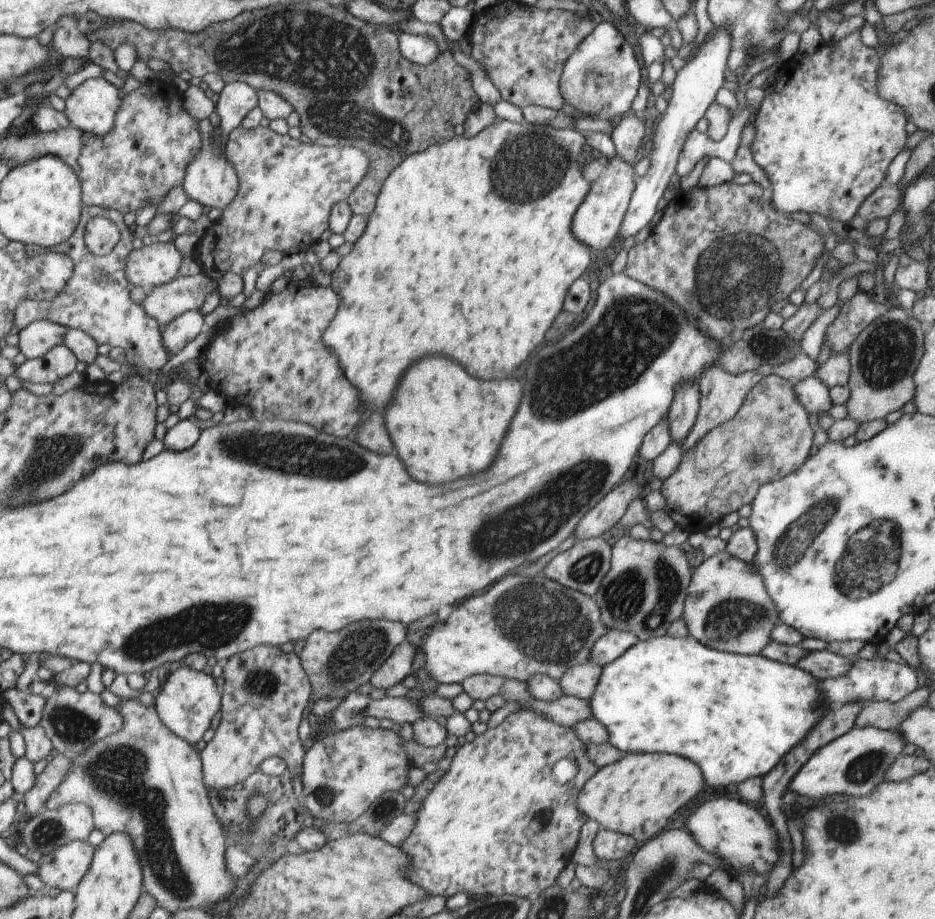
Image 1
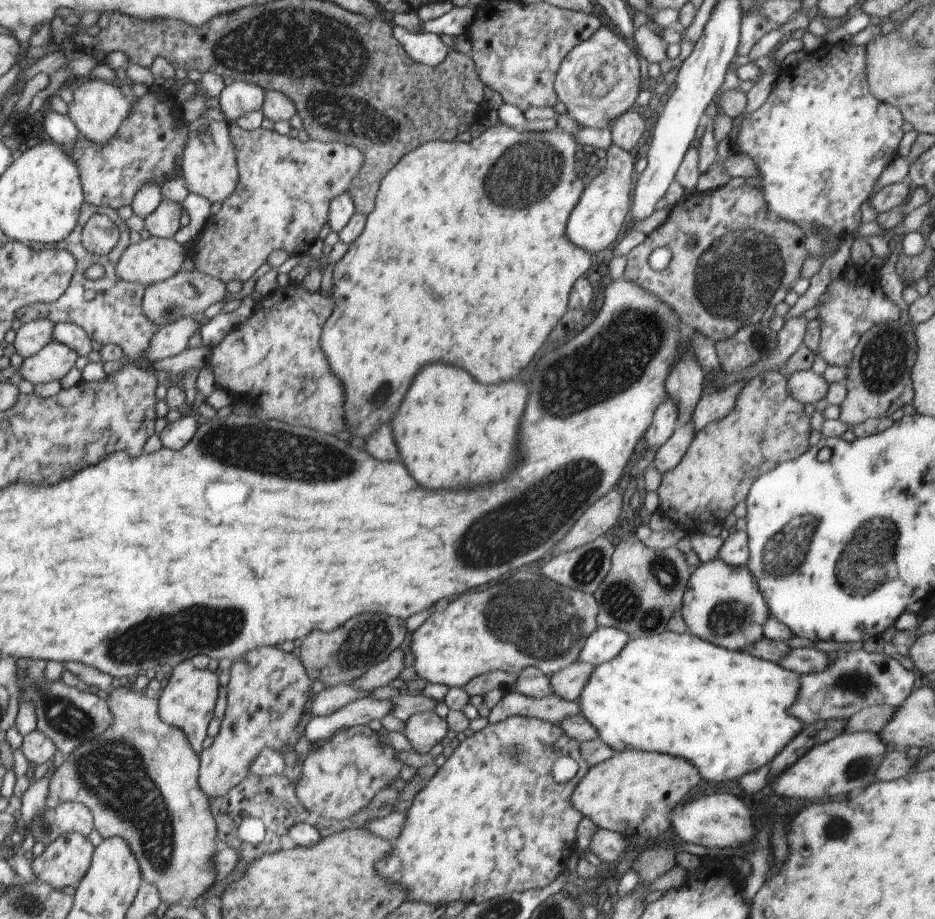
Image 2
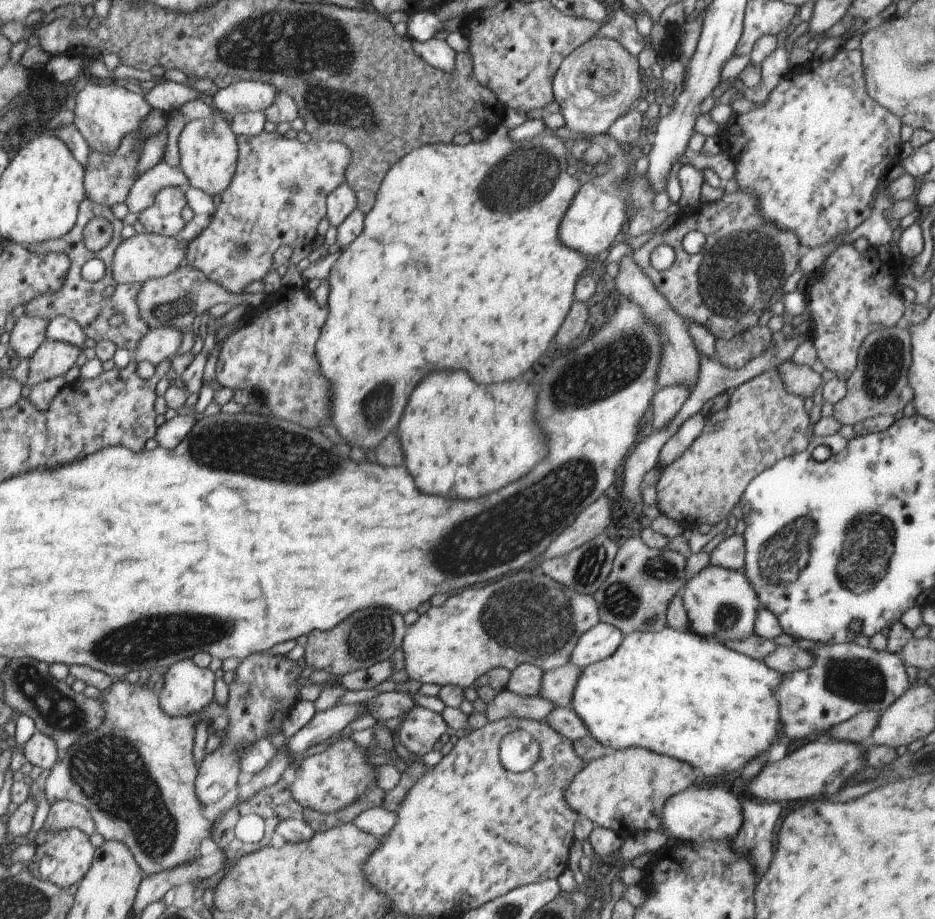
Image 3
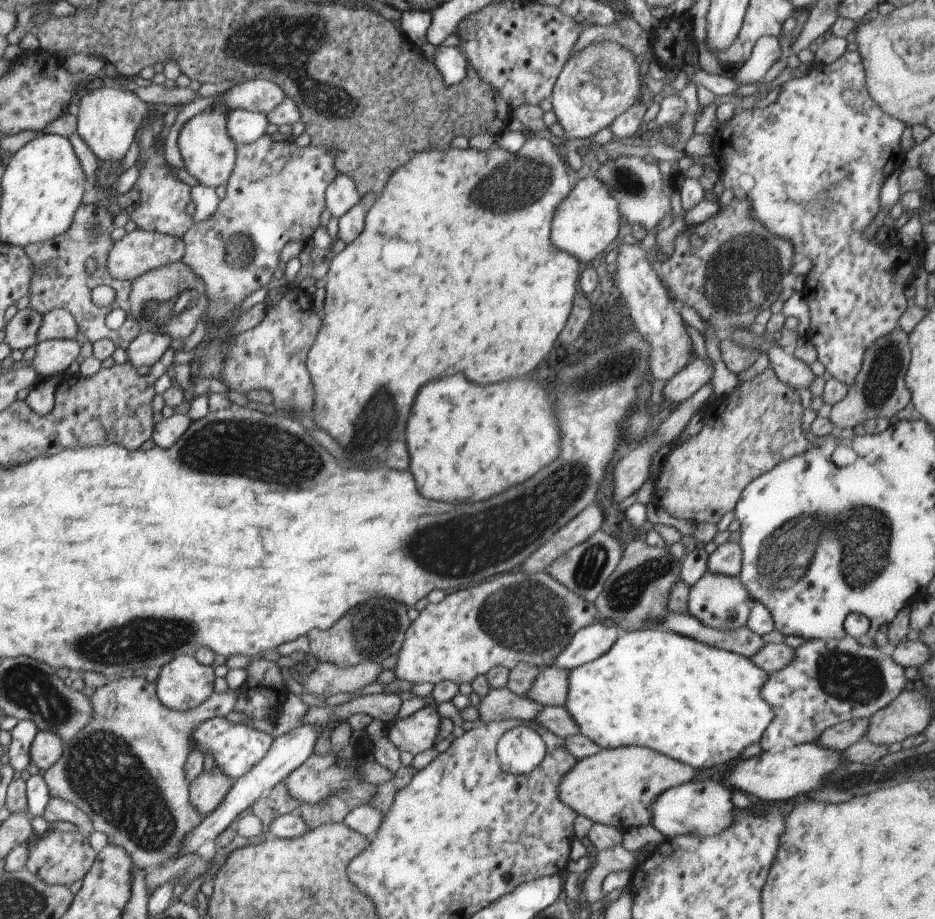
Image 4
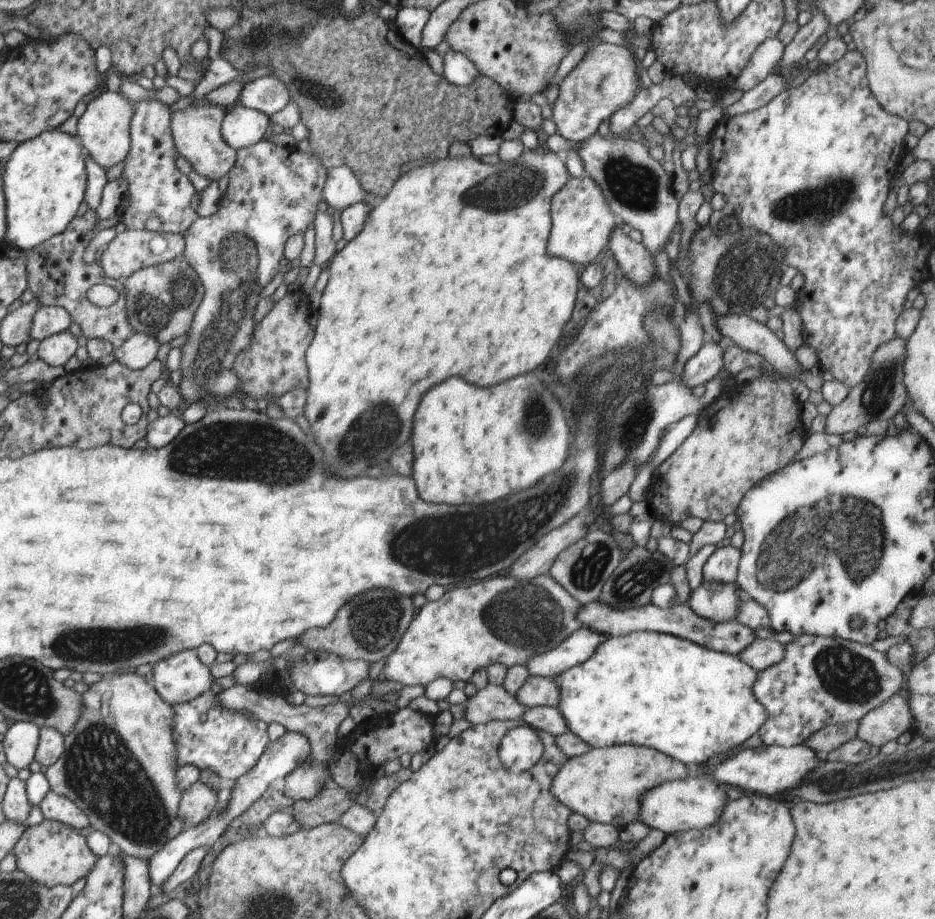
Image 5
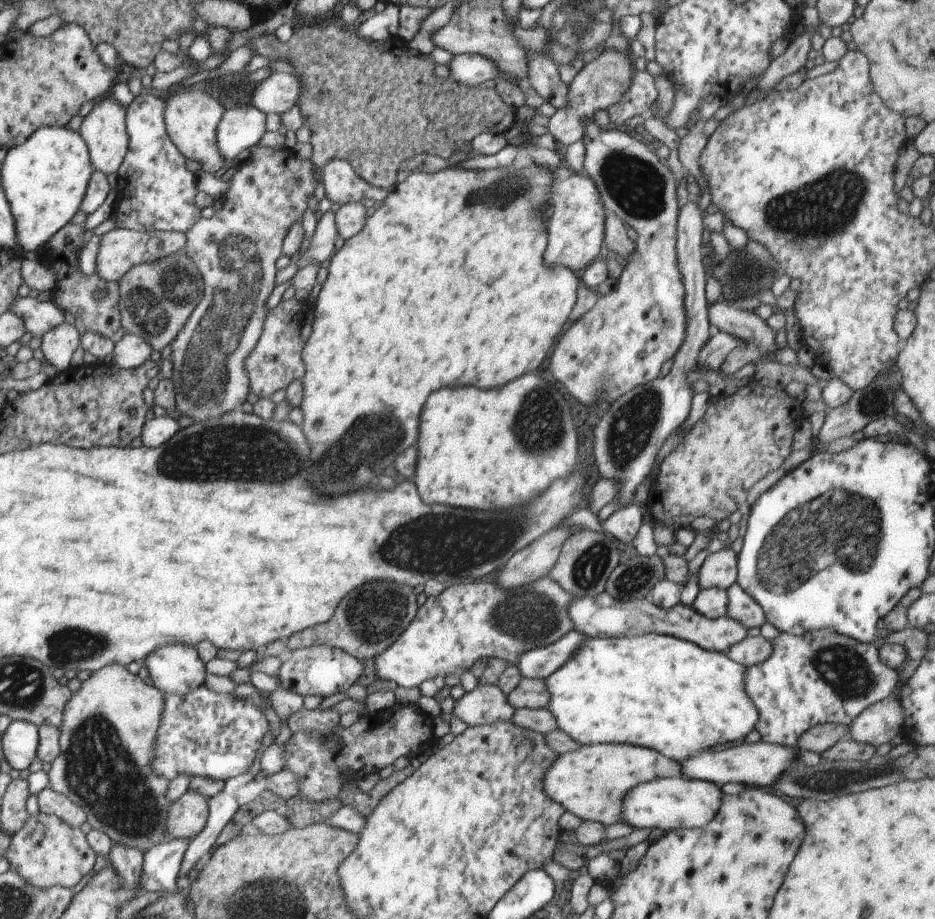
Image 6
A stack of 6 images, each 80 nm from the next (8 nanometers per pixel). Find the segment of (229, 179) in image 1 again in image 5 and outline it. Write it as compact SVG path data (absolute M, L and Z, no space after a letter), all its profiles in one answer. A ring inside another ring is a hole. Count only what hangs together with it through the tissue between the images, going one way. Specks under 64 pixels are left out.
M195 102L172 117L173 140L176 149L192 165L193 171L209 181L220 180L229 174L237 159L222 136L221 128L227 108L207 102Z

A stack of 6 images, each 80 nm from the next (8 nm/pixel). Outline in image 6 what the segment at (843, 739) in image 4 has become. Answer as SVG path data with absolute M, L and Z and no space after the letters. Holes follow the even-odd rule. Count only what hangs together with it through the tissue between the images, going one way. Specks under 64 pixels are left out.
M826 723L808 729L797 742L802 750L818 752L822 755L825 750L832 748L840 739L848 738L849 726Z

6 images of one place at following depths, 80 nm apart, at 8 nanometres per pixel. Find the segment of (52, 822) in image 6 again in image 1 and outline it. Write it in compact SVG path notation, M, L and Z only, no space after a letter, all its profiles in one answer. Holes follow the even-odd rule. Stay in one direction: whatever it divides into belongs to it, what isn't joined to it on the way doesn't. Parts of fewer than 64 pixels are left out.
M86 841L62 845L40 861L38 876L48 891L74 891L92 869L94 848Z

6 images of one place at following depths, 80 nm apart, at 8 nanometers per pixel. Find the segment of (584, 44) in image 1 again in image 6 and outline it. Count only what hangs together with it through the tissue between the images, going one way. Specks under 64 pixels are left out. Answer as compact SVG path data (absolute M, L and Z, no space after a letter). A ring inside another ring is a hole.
M606 49L594 59L584 63L574 80L567 85L567 103L556 109L547 126L560 148L564 149L582 139L585 135L584 120L592 119L598 110L607 111L626 94L634 71L633 56L630 52L623 53L616 49Z

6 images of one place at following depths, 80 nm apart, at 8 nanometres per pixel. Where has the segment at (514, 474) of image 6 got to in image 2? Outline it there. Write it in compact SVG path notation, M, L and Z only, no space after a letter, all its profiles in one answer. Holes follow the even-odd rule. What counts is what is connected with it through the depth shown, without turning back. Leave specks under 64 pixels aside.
M426 364L392 418L400 458L414 480L430 490L500 480L516 462L516 434L528 388L520 380L484 386L458 366Z

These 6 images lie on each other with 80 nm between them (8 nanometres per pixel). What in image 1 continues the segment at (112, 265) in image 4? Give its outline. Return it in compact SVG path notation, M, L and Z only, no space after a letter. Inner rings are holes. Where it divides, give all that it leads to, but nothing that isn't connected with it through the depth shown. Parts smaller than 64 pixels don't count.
M154 239L150 246L144 245L129 254L125 262L126 276L134 284L150 292L153 288L174 280L170 276L176 277L180 262L182 256L174 248L174 243L160 243Z

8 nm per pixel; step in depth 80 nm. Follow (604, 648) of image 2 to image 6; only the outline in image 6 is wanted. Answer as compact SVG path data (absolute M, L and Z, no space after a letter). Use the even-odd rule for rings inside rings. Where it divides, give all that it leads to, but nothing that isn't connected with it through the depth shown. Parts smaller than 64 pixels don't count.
M576 629L567 632L550 646L525 652L516 665L522 677L548 678L562 668L589 638Z

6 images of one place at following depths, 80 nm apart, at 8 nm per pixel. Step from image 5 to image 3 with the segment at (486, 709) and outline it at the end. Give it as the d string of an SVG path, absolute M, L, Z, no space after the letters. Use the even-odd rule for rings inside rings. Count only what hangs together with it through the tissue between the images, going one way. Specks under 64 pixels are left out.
M507 688L487 704L488 722L496 722L508 717L545 721L547 716L558 706L542 695L533 697L511 693Z

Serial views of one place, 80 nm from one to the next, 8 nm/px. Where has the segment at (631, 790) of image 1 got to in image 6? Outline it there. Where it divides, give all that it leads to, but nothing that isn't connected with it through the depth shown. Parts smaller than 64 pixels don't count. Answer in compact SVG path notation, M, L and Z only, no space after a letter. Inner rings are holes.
M602 743L583 745L578 750L561 754L546 771L543 788L566 811L579 816L583 821L596 821L609 827L621 822L623 800L630 789L642 783L682 774L678 761L654 749L628 743Z

